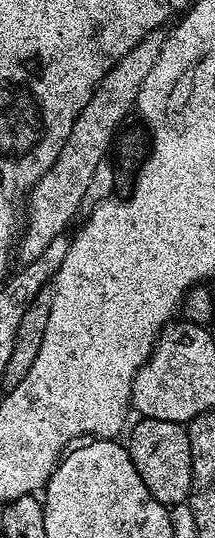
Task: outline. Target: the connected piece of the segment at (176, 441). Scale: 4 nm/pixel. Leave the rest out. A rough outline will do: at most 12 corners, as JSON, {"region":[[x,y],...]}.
{"region":[[141,418],[127,449],[167,508],[189,501],[193,457],[180,422]]}

